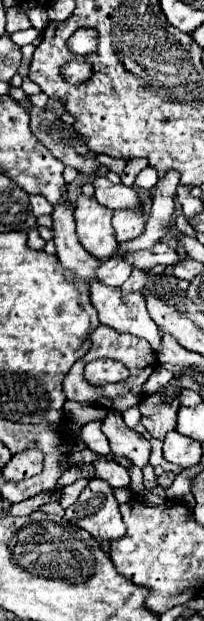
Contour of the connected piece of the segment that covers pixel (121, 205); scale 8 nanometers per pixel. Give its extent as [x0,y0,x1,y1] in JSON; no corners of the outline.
[92,175,142,211]

